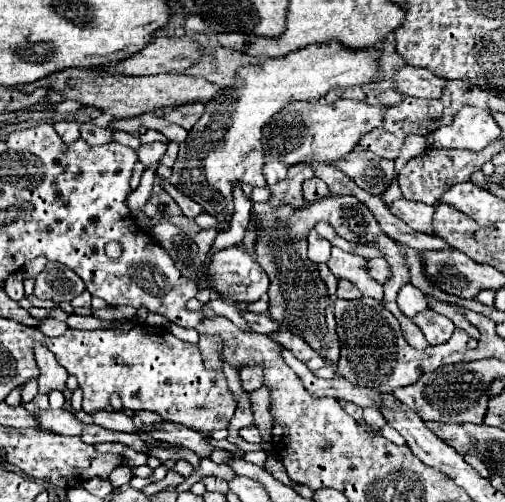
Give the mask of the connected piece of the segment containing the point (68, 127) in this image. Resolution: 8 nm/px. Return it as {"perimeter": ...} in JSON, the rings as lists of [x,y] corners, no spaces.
{"perimeter":[[[57,121],[57,123],[53,123],[53,127],[65,143],[73,143],[75,139],[79,139],[79,123],[77,121]]]}

